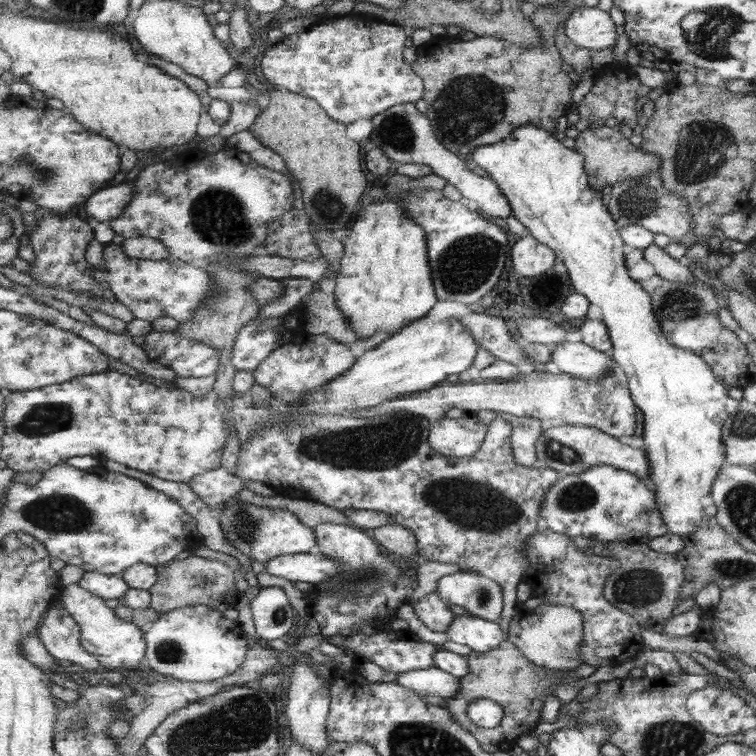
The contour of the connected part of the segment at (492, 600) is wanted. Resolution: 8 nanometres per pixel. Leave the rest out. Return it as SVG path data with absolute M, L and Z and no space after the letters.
M471 569L444 576L437 592L448 603L463 607L473 616L500 621L504 612L504 590L500 583Z

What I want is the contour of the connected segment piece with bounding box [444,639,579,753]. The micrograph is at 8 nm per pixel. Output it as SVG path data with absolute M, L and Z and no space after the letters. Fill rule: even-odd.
M506 639L503 644L491 652L475 652L471 651L471 654L467 655L469 663L469 674L461 678L461 692L455 696L455 698L445 699L445 708L451 711L453 717L457 719L467 730L472 731L472 734L479 739L479 743L484 750L489 753L497 751L511 751L514 746L518 746L518 740L526 735L530 735L535 726L539 724L543 719L541 716L541 710L543 710L543 698L545 696L551 696L553 694L553 686L557 684L571 684L579 678L567 678L567 671L556 671L545 667L537 666L537 663L529 660L523 654L523 651L519 647L515 646L511 641ZM479 698L489 698L489 700L497 701L504 708L504 719L497 728L483 729L477 726L469 717L467 708L473 700L479 700Z

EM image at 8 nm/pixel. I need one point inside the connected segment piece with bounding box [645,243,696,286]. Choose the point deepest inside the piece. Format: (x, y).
(668, 268)

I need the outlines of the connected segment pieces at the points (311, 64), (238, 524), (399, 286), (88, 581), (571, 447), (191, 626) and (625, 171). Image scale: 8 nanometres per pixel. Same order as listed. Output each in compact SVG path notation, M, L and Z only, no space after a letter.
M344 16L332 17L327 19L318 19L314 25L310 26L307 30L301 33L294 33L287 35L280 43L270 44L270 47L264 52L261 59L261 69L267 81L272 83L276 88L283 88L295 92L297 94L303 94L309 98L315 98L322 107L326 110L327 114L337 122L351 124L357 122L363 118L373 118L378 114L383 114L386 110L392 108L392 106L405 104L408 102L415 103L417 100L424 98L425 83L424 78L421 78L420 74L412 68L412 64L405 62L405 56L403 56L403 50L407 48L407 36L409 36L411 29L403 26L399 26L393 23L378 20L371 26L365 26L361 22L353 18Z
M233 498L226 502L218 516L227 541L247 557L265 565L265 562L287 554L311 553L318 550L316 530L305 525L289 509L259 506Z
M385 185L385 199L377 199L369 203L358 213L358 217L351 227L351 234L345 241L344 257L340 260L340 270L330 290L336 295L338 306L352 328L360 338L369 338L374 334L393 336L397 329L424 318L437 304L436 287L433 281L433 268L429 261L429 247L427 231L413 221L405 209L405 194L409 191L398 191Z
M86 571L85 576L78 582L85 590L92 591L98 597L113 600L125 596L130 589L123 575L110 575L100 572Z
M563 424L560 427L550 427L541 434L541 438L537 440L537 454L540 464L547 467L553 467L558 473L563 475L576 475L584 473L586 470L595 468L596 466L609 465L617 467L621 470L628 470L636 474L639 478L648 480L652 474L652 464L649 461L647 449L643 446L639 449L637 445L621 444L621 440L617 440L612 434L593 427L580 427L575 425Z
M186 606L163 613L157 622L146 632L147 650L144 667L150 667L162 678L170 676L189 682L219 681L236 673L243 666L250 649L250 636L239 628L237 619L227 618L224 613L209 606Z
M612 122L590 126L576 135L574 149L585 156L585 168L588 171L590 185L595 189L613 186L623 179L635 179L645 176L661 167L661 157L635 146L621 134L620 128Z

